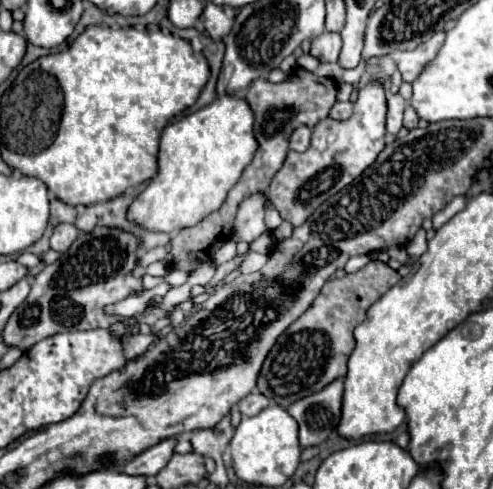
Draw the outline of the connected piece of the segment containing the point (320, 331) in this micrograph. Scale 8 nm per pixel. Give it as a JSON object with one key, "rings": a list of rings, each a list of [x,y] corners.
{"rings":[[[370,260],[354,274],[328,280],[312,306],[280,334],[262,366],[258,390],[278,402],[280,408],[288,408],[292,402],[322,390],[332,380],[344,378],[348,358],[356,346],[354,328],[364,322],[368,308],[398,282],[400,274],[380,260]]]}

